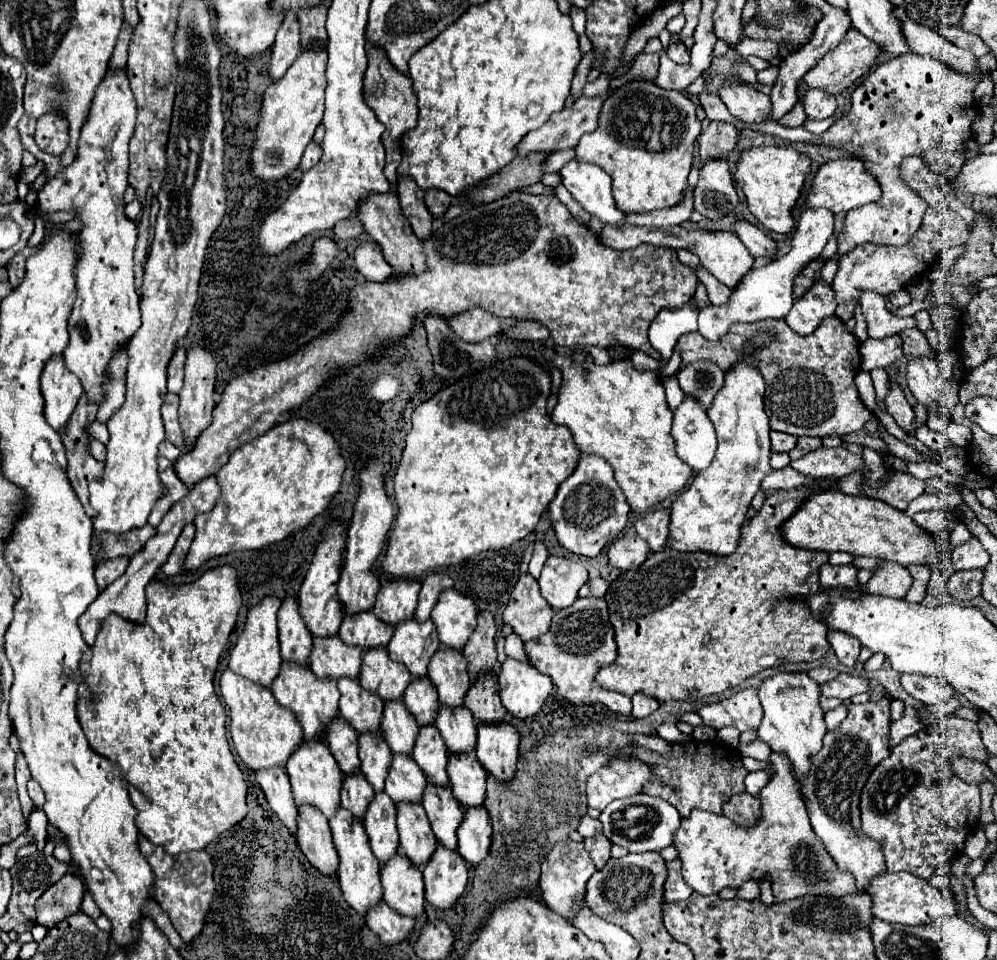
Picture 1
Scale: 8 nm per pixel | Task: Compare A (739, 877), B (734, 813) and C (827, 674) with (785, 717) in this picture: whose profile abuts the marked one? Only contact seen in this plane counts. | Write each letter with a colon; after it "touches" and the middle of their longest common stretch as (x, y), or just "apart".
A: touches (788, 763)
B: apart
C: touches (812, 679)

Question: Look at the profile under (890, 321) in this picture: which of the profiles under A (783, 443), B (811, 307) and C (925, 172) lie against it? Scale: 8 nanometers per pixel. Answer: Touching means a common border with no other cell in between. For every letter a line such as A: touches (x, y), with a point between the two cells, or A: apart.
A: apart
B: apart
C: touches (871, 290)

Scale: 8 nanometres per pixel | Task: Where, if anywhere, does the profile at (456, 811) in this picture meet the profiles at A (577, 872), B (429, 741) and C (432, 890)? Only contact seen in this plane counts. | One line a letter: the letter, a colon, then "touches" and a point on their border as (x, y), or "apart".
A: apart
B: touches (437, 784)
C: touches (446, 846)

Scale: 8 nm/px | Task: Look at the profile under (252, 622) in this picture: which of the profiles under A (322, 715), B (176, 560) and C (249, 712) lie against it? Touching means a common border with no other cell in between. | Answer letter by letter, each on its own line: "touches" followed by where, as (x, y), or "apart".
A: touches (277, 675)
B: apart
C: touches (247, 678)

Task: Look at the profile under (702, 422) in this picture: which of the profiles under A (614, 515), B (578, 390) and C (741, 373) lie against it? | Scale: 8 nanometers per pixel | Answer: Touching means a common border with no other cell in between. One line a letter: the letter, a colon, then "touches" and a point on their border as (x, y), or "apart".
A: apart
B: touches (675, 446)
C: touches (716, 441)

